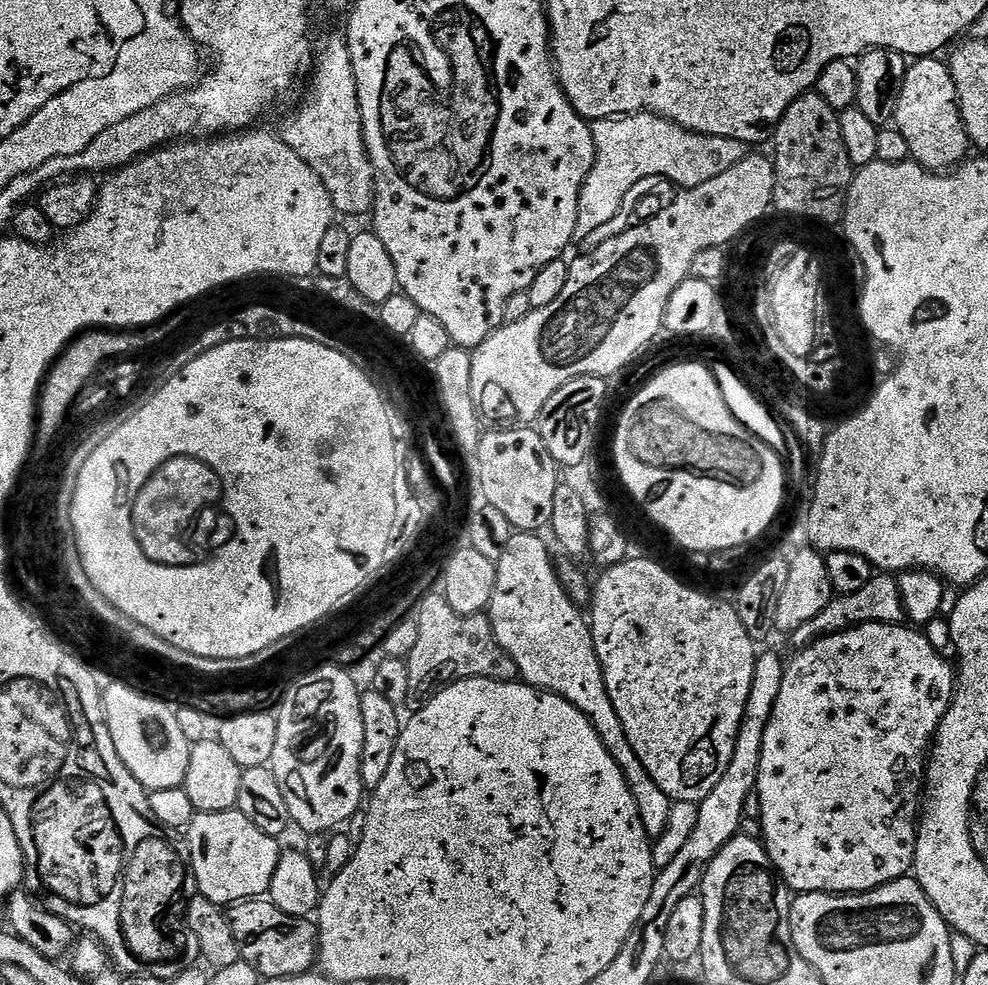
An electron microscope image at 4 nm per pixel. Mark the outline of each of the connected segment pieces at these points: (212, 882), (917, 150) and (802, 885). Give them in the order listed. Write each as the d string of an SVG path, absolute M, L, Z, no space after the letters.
M239 810L230 812L197 812L186 829L186 839L192 855L192 876L199 895L210 898L210 902L221 906L231 906L240 900L255 900L267 893L274 878L274 870L280 861L281 841L266 834L246 818Z
M920 58L909 67L906 82L902 86L902 98L898 98L894 127L900 131L902 138L906 138L906 142L910 145L911 159L930 172L940 174L945 170L951 170L969 155L970 145L960 113L958 90L954 86L952 71L948 69L943 59L940 61L940 58Z
M860 624L845 632L821 636L811 644L805 644L793 660L787 661L782 690L770 722L766 722L766 734L762 737L762 754L758 762L758 782L755 799L760 799L760 832L764 848L772 860L781 880L793 893L801 892L869 892L883 884L893 884L913 871L916 863L916 833L918 817L922 812L922 789L926 784L926 757L933 743L936 727L944 722L944 715L952 705L952 668L947 659L940 656L927 641L925 633L904 624Z

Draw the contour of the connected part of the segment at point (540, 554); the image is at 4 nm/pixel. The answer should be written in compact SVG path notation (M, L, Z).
M534 532L512 535L502 558L496 562L496 585L486 615L502 650L514 658L520 671L519 679L543 692L564 696L566 702L578 706L594 730L598 730L598 738L602 738L606 750L610 750L614 762L618 762L626 786L630 786L630 794L634 794L638 818L642 818L642 826L649 840L654 842L666 830L666 822L670 822L674 801L650 778L650 770L642 766L642 758L634 754L634 746L630 746L630 738L626 738L626 730L622 730L622 718L618 718L618 710L614 710L614 702L610 702L589 621L585 613L584 616L580 613L583 612L581 605L569 598L557 565L552 565L552 556L540 539Z

